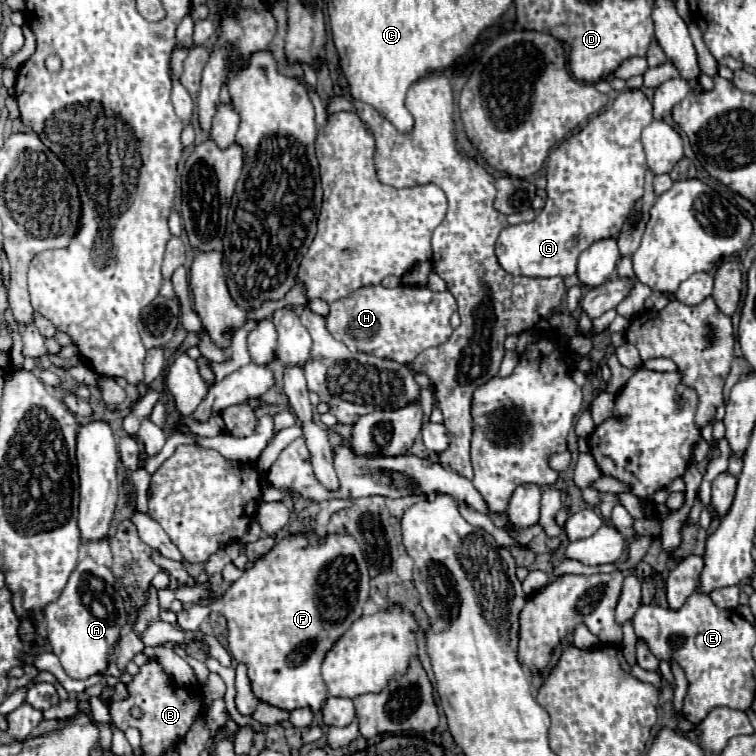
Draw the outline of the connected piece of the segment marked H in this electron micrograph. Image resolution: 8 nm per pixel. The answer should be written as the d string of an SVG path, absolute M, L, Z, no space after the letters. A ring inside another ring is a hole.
M377 284L363 286L349 296L335 300L325 320L333 338L341 340L349 350L411 364L417 354L443 344L451 336L453 328L449 318L455 310L457 306L451 292L433 292L425 286L385 288Z

